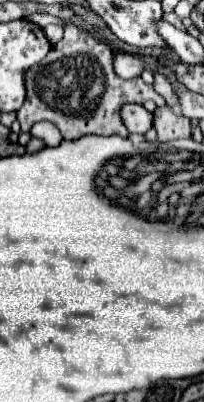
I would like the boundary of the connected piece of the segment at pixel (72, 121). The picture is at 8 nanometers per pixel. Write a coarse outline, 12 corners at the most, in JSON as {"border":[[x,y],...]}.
{"border":[[77,26],[27,70],[21,132],[129,132],[127,102],[165,100],[117,78],[109,46]]}

